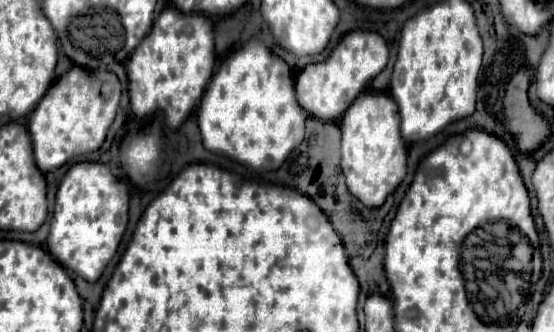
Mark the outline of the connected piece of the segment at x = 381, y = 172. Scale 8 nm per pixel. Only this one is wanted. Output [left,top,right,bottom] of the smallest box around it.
[341,91,407,207]

